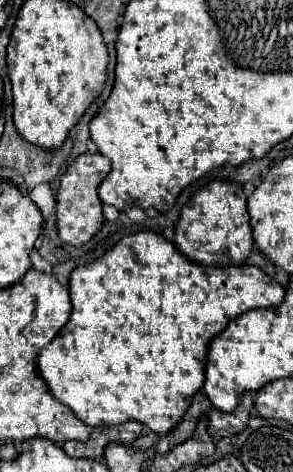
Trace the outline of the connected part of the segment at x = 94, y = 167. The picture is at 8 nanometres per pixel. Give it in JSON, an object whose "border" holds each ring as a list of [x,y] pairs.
{"border":[[[81,154],[61,176],[61,186],[57,190],[57,228],[59,238],[73,246],[87,244],[103,226],[103,202],[97,196],[97,188],[103,178],[111,172],[111,164],[103,154]]]}

